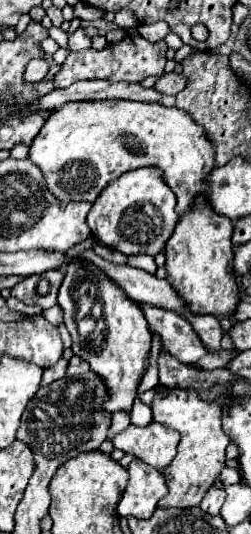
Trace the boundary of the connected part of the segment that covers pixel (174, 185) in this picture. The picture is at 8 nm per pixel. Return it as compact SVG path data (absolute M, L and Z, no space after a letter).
M72 101L54 109L40 133L34 137L28 159L40 167L46 187L62 203L68 201L96 201L100 191L122 173L136 167L158 167L164 171L164 179L178 197L176 211L182 215L190 209L194 195L206 195L204 179L214 169L214 147L208 143L204 129L190 119L188 113L176 107L162 107L160 103L138 101Z

